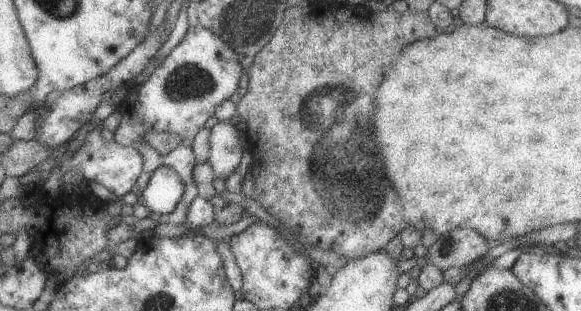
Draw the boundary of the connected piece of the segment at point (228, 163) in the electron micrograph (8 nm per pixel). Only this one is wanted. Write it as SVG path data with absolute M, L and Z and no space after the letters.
M230 120L220 121L211 129L209 164L214 176L228 178L240 162L243 146L240 144L238 127Z

